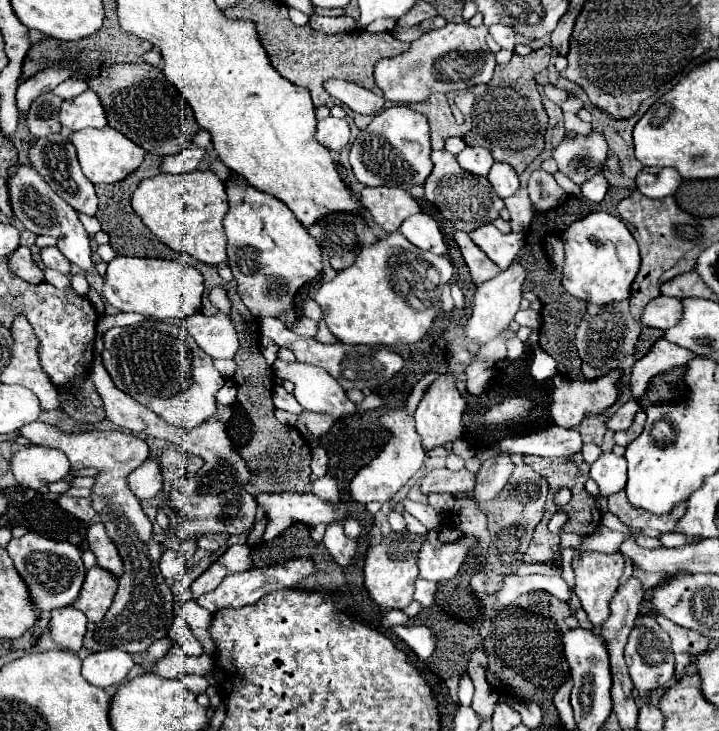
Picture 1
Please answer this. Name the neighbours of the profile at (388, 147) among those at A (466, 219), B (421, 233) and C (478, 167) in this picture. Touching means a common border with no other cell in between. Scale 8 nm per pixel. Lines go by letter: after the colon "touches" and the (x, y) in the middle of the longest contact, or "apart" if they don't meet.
A: touches (432, 167)
B: apart
C: apart

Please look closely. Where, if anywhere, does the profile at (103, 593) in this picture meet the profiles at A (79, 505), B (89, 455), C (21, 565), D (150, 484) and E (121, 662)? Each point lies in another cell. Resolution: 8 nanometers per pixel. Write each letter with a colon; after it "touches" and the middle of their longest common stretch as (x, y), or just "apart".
A: apart
B: touches (111, 602)
C: touches (81, 586)
D: apart
E: apart

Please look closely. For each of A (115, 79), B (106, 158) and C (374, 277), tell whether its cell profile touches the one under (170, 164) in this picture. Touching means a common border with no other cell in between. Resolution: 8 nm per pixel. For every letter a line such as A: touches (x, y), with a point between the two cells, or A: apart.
A: touches (177, 153)
B: apart
C: apart

